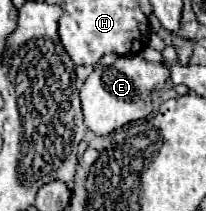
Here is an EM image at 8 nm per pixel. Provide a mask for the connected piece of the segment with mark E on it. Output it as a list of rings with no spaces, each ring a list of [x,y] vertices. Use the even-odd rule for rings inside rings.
[[[122,56],[110,66],[96,66],[80,88],[84,124],[100,134],[112,134],[116,128],[142,120],[152,112],[152,96],[166,84],[168,70],[162,64],[144,62],[140,56]]]

